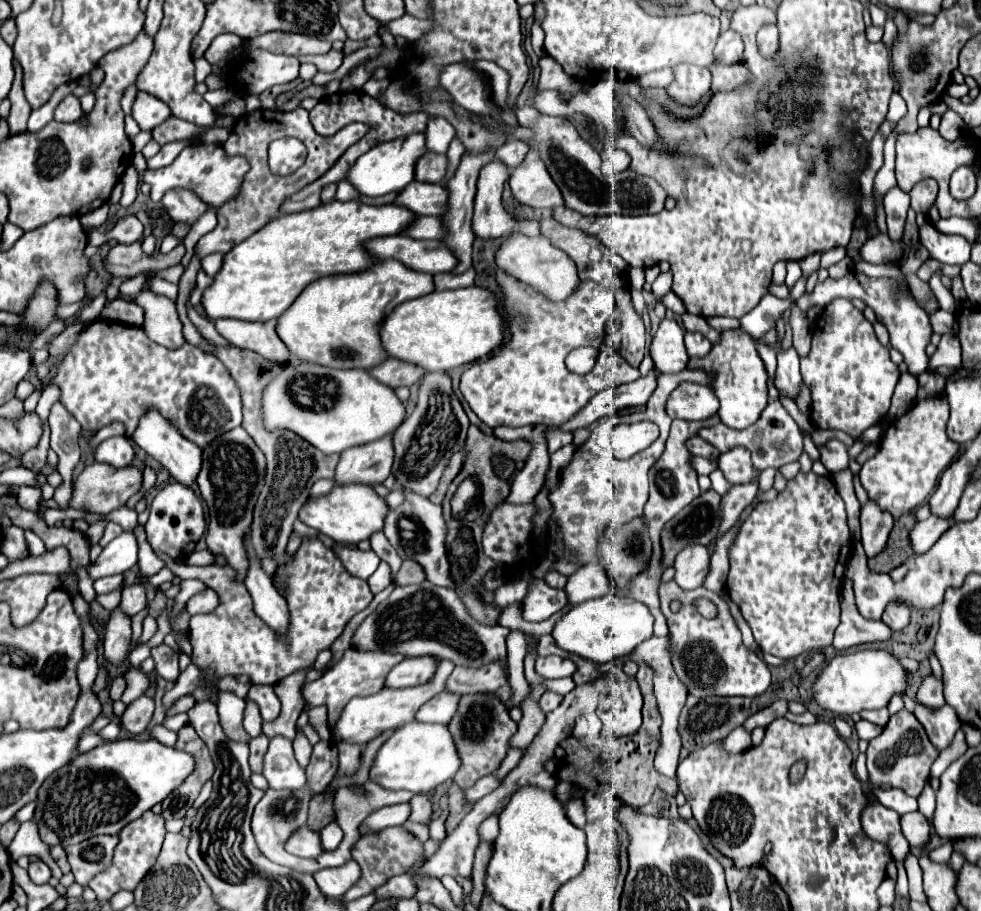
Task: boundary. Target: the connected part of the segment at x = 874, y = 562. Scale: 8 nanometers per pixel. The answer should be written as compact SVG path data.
M904 514L894 522L894 530L890 534L886 550L882 554L878 554L876 558L868 560L870 570L874 570L874 572L890 572L890 570L898 568L900 564L904 564L908 558L914 556L912 546L908 544L908 530L912 530L914 524L916 524L914 514Z

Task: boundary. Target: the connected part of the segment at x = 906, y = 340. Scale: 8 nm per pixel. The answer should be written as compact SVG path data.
M852 270L852 272L848 272L840 280L828 278L824 282L816 282L816 286L814 286L812 292L804 292L798 298L798 304L806 312L806 310L810 310L810 306L826 306L834 298L846 298L846 300L858 298L858 300L862 300L866 306L870 306L876 312L878 320L882 320L886 324L886 328L890 332L890 344L892 344L892 348L896 348L904 356L908 372L912 376L918 376L928 366L926 346L930 344L932 328L930 328L930 322L928 322L928 314L920 306L916 306L914 300L910 300L906 294L900 296L898 302L892 300L894 288L904 288L904 286L898 284L898 282L894 282L894 280L890 280L890 278L868 278L868 276L858 274L858 272Z

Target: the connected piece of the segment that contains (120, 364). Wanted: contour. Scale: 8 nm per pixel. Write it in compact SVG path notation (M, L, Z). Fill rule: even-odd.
M112 320L90 322L80 334L80 340L72 346L72 350L58 366L58 374L52 382L56 382L62 390L60 402L72 412L72 416L82 424L84 430L92 432L114 420L120 420L126 424L126 434L132 436L138 418L152 406L158 408L180 430L184 438L192 440L200 448L212 442L218 434L242 424L240 390L236 388L236 382L232 380L228 368L224 368L224 364L216 356L200 352L200 348L188 342L178 350L168 350L148 340L140 326L126 326Z

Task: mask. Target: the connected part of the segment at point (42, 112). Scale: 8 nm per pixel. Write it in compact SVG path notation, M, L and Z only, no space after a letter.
M74 82L74 84L64 84L64 86L60 86L60 90L56 90L56 92L52 94L52 98L50 98L44 106L40 106L38 110L32 110L32 114L30 114L30 118L28 118L28 132L38 132L38 130L42 130L42 128L52 120L52 114L54 114L54 108L58 106L58 102L60 102L64 96L68 96L76 86L78 86L76 82Z

